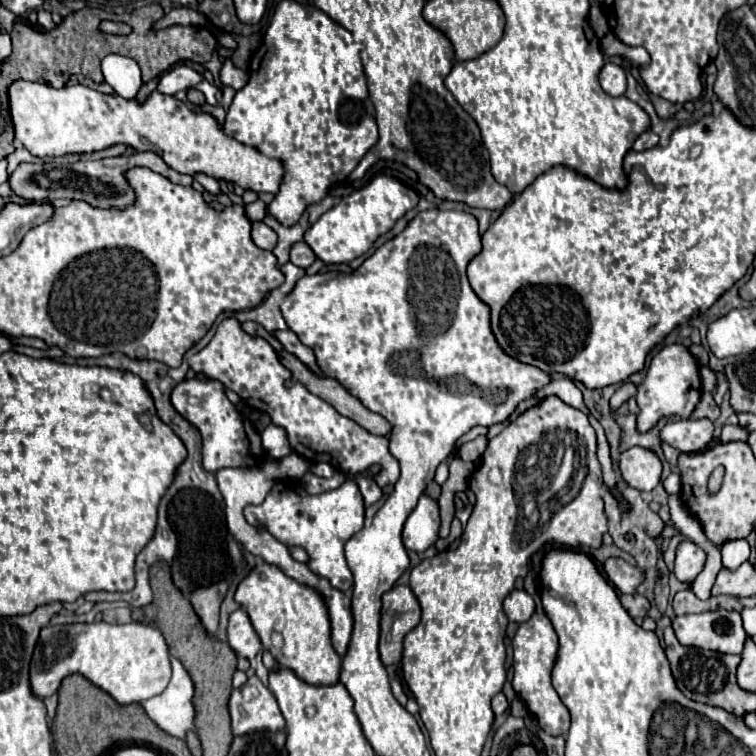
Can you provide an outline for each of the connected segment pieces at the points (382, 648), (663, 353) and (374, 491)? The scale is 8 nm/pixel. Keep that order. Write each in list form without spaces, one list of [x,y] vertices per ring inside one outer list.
[[[397,585],[383,595],[379,639],[379,655],[383,665],[393,665],[401,661],[403,637],[419,623],[419,619],[419,601],[409,587]]]
[[[681,343],[665,345],[651,361],[647,377],[639,385],[637,391],[637,431],[651,431],[661,417],[681,417],[687,419],[701,399],[701,375],[697,359],[689,353],[689,349]]]
[[[357,477],[357,481],[355,481],[357,485],[359,485],[359,489],[361,489],[361,495],[363,495],[363,501],[365,501],[365,505],[367,507],[371,507],[373,503],[377,503],[379,499],[381,499],[381,489],[379,489],[379,485],[371,479],[371,477]]]

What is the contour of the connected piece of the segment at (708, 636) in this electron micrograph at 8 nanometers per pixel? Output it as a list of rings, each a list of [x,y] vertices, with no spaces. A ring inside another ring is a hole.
[[[737,611],[687,613],[673,619],[673,631],[679,643],[687,647],[713,649],[719,653],[741,653],[747,639]]]

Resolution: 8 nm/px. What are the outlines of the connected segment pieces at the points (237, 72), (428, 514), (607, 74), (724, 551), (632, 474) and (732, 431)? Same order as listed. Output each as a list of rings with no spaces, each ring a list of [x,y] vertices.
[[[229,57],[229,59],[223,63],[221,71],[219,71],[219,79],[221,79],[223,85],[229,85],[229,87],[233,87],[233,89],[241,89],[241,87],[247,83],[249,75],[247,75],[247,71],[235,67],[233,61],[231,61],[231,57]]]
[[[421,495],[417,507],[405,521],[403,543],[411,551],[425,551],[439,539],[439,505],[429,495]]]
[[[605,61],[605,65],[601,67],[601,73],[599,73],[599,83],[603,87],[605,93],[609,93],[611,97],[619,97],[625,93],[627,89],[627,81],[625,81],[625,71],[611,63],[611,61]]]
[[[733,539],[731,543],[725,543],[721,547],[721,555],[723,555],[723,567],[737,569],[743,561],[749,559],[749,543],[747,543],[747,539]]]
[[[631,447],[619,455],[617,463],[623,479],[639,491],[651,491],[661,483],[661,459],[651,449]]]
[[[725,425],[723,433],[721,433],[721,441],[729,443],[729,441],[747,441],[749,433],[743,431],[741,425]]]

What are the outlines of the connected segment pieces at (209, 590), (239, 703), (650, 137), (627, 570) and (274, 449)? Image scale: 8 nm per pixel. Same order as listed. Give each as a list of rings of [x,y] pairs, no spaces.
[[[217,581],[213,585],[207,587],[199,587],[191,593],[191,605],[195,609],[195,613],[199,615],[203,627],[209,631],[209,635],[215,635],[217,631],[217,623],[219,623],[219,605],[225,597],[227,591],[227,583],[225,581]]]
[[[251,679],[251,685],[257,687],[259,695],[251,701],[243,697],[243,689],[235,689],[229,699],[231,711],[231,727],[233,735],[245,735],[251,731],[281,731],[285,727],[285,719],[279,711],[279,705],[273,693],[257,679]]]
[[[647,131],[647,133],[643,133],[643,135],[635,141],[633,149],[635,149],[635,151],[645,151],[645,149],[653,149],[657,143],[659,143],[659,137],[657,137],[653,131]]]
[[[609,559],[609,561],[605,561],[603,569],[605,569],[605,575],[611,581],[611,585],[615,585],[621,593],[635,593],[637,585],[643,579],[641,569],[631,567],[623,559]]]
[[[269,425],[263,433],[261,433],[261,441],[263,441],[263,449],[267,451],[269,457],[273,459],[281,459],[285,455],[291,453],[291,445],[287,441],[287,435],[281,427]]]

